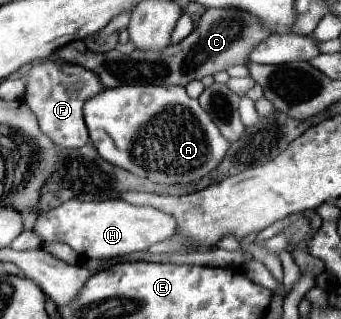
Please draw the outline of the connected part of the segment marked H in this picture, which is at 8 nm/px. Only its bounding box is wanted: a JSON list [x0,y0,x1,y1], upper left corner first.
[33,200,177,258]

